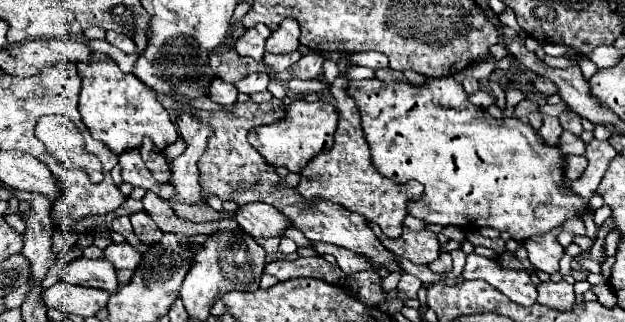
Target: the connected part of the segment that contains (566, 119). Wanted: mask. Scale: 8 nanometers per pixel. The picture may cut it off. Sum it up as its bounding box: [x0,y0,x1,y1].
[560,110,582,136]

